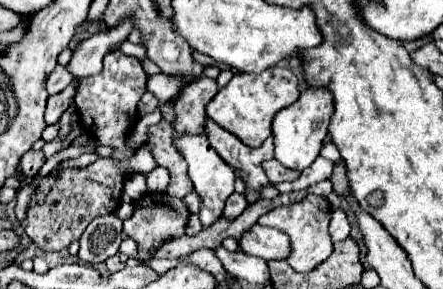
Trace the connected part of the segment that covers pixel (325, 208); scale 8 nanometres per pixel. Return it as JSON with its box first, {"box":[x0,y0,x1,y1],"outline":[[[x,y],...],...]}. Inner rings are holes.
{"box":[258,195,332,273],"outline":[[[306,195],[304,201],[294,203],[294,205],[282,205],[282,207],[274,207],[270,213],[262,215],[258,219],[260,225],[266,227],[274,227],[278,231],[284,231],[290,237],[290,245],[292,245],[292,253],[288,255],[288,265],[298,271],[298,273],[310,273],[312,269],[316,269],[322,261],[326,261],[332,253],[332,241],[328,237],[328,223],[330,223],[330,203],[324,197],[318,195]]]}

